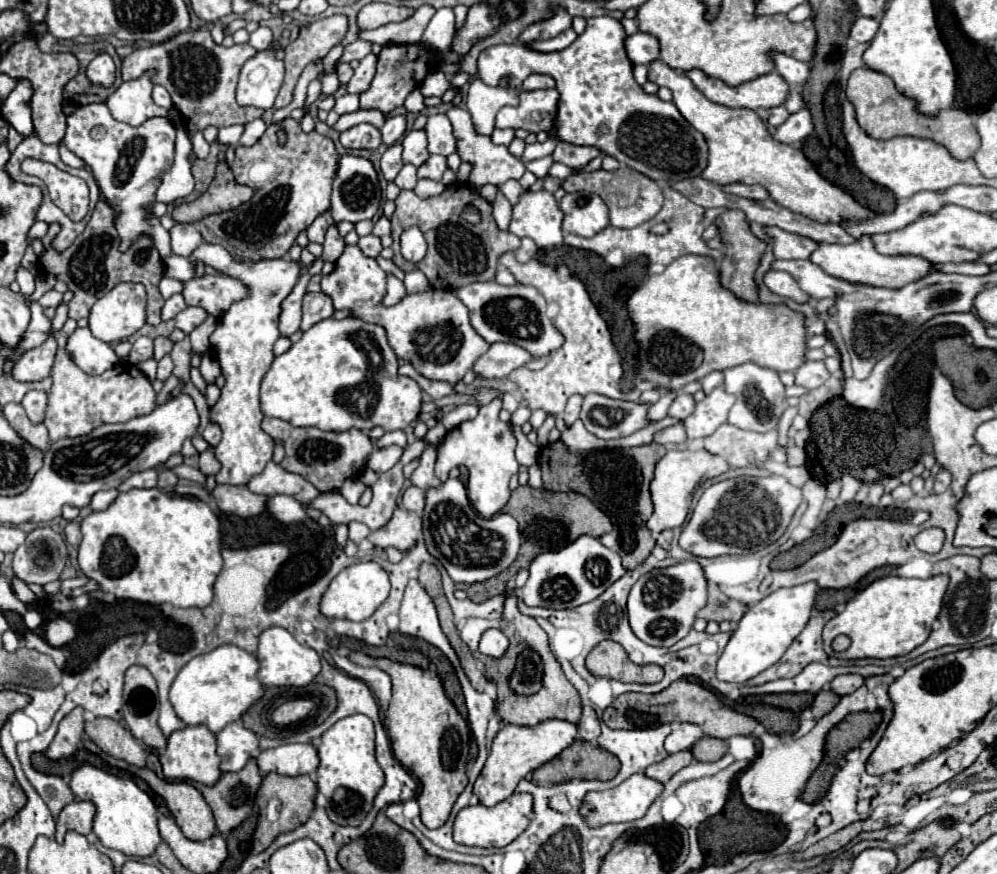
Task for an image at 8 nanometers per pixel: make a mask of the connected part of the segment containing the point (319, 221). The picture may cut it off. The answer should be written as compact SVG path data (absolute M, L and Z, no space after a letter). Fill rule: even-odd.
M317 216L317 218L315 218L315 222L313 222L313 224L307 228L307 238L309 238L309 242L323 244L327 228L329 228L329 224L327 224L325 216Z

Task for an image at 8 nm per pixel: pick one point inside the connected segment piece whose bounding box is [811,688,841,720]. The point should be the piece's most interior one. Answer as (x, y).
(825, 701)

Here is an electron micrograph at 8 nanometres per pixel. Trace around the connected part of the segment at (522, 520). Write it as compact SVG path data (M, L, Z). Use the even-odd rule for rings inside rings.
M519 486L517 490L511 492L511 500L505 504L503 512L511 514L521 528L521 538L523 538L523 546L519 550L517 560L513 562L513 566L509 570L505 570L503 574L495 576L489 580L489 596L501 594L509 582L509 578L519 570L519 568L527 568L531 564L531 560L547 550L561 550L563 546L571 544L575 538L579 538L581 534L589 534L589 536L603 536L605 532L611 532L611 520L583 494L577 492L549 492L549 490L535 490L531 486Z

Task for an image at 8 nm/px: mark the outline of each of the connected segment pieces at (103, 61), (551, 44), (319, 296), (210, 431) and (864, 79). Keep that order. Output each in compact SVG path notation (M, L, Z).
M105 52L97 54L97 56L89 62L89 66L87 66L87 70L85 70L85 76L87 76L89 82L95 84L95 86L111 88L113 82L115 82L115 76L117 76L117 68L115 68L113 58L111 58L109 54L105 54Z
M569 28L569 30L561 32L559 36L551 38L551 40L537 40L537 42L533 42L533 48L539 50L539 52L557 52L557 50L567 48L575 38L577 38L577 34L573 32L573 28Z
M307 292L303 296L303 320L301 320L301 330L309 330L313 324L329 318L335 314L333 302L325 292Z
M209 424L205 430L203 430L203 434L201 434L207 442L209 442L209 446L211 448L215 448L219 442L221 442L221 430L219 430L219 426L217 424Z
M859 68L851 74L847 84L847 98L855 104L857 110L857 122L861 128L879 140L887 140L893 136L919 136L919 138L931 138L939 144L943 144L953 158L965 160L971 158L977 148L981 146L981 140L977 136L977 128L971 122L971 116L963 108L947 108L941 110L937 116L925 116L917 112L917 100L901 94L893 80L877 70L871 68Z

